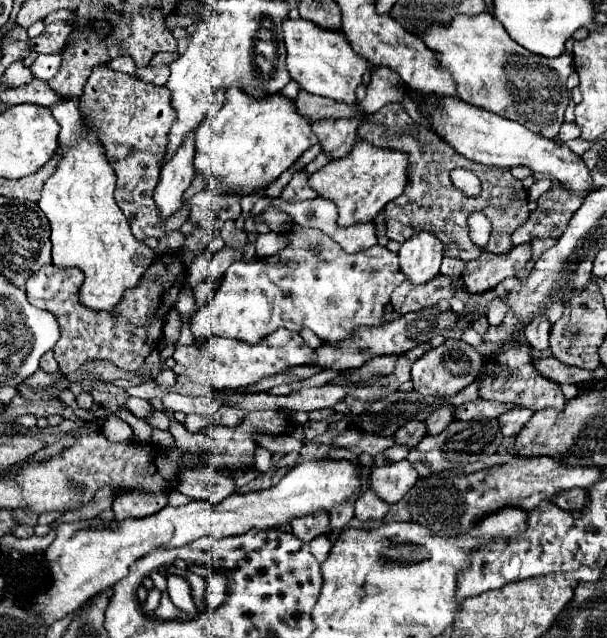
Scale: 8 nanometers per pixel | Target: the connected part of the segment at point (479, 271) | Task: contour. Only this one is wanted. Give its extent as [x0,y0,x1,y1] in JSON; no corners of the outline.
[461,244,531,292]

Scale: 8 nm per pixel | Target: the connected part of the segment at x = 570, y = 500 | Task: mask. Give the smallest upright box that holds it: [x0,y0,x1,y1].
[551,488,587,510]

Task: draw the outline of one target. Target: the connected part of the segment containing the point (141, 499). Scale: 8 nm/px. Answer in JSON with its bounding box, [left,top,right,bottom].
[113,494,169,520]

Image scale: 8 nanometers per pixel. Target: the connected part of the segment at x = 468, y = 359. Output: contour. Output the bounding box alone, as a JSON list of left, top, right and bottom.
[411,340,485,398]

